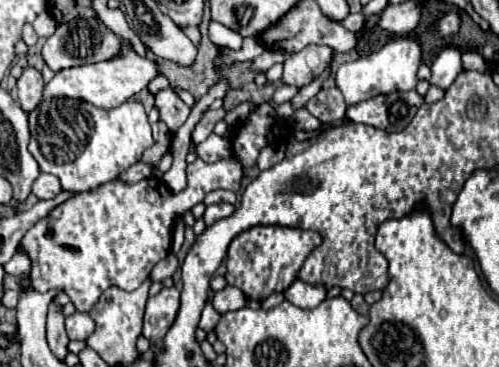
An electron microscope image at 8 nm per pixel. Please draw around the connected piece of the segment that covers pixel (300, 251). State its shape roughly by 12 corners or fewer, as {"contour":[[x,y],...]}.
{"contour":[[255,226],[233,238],[227,282],[285,292],[319,232]]}

